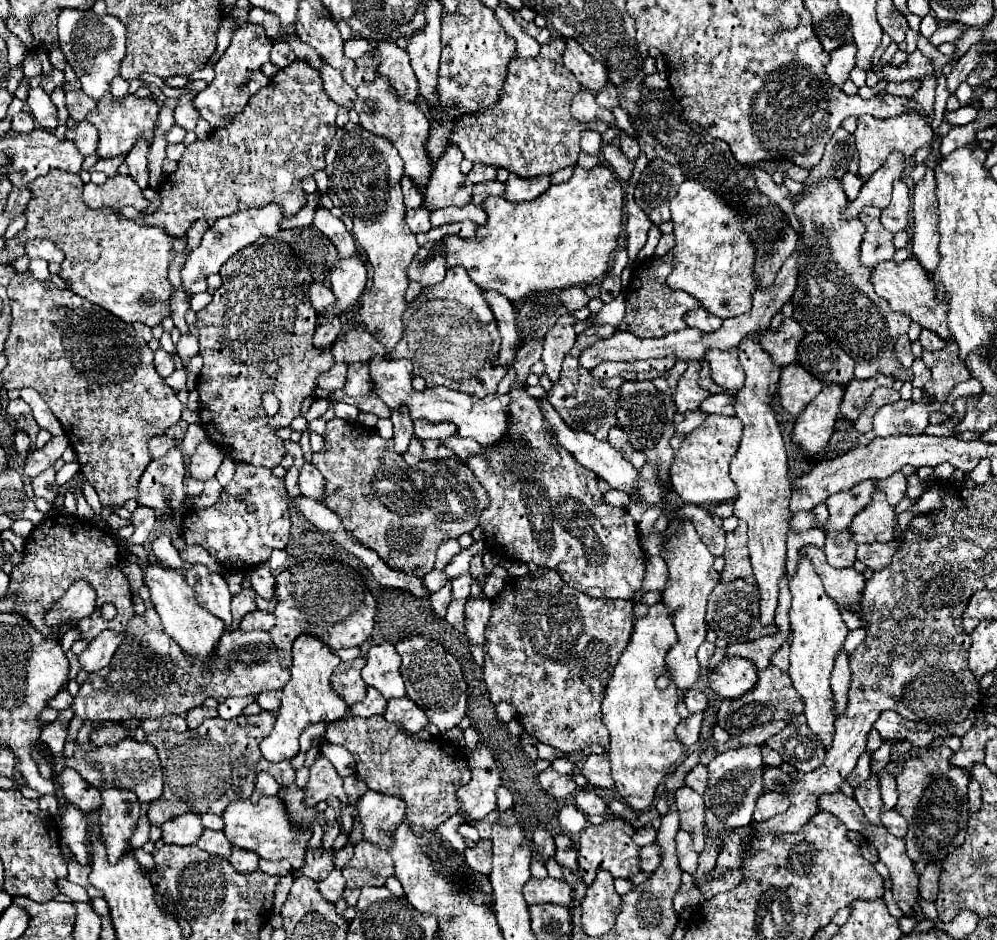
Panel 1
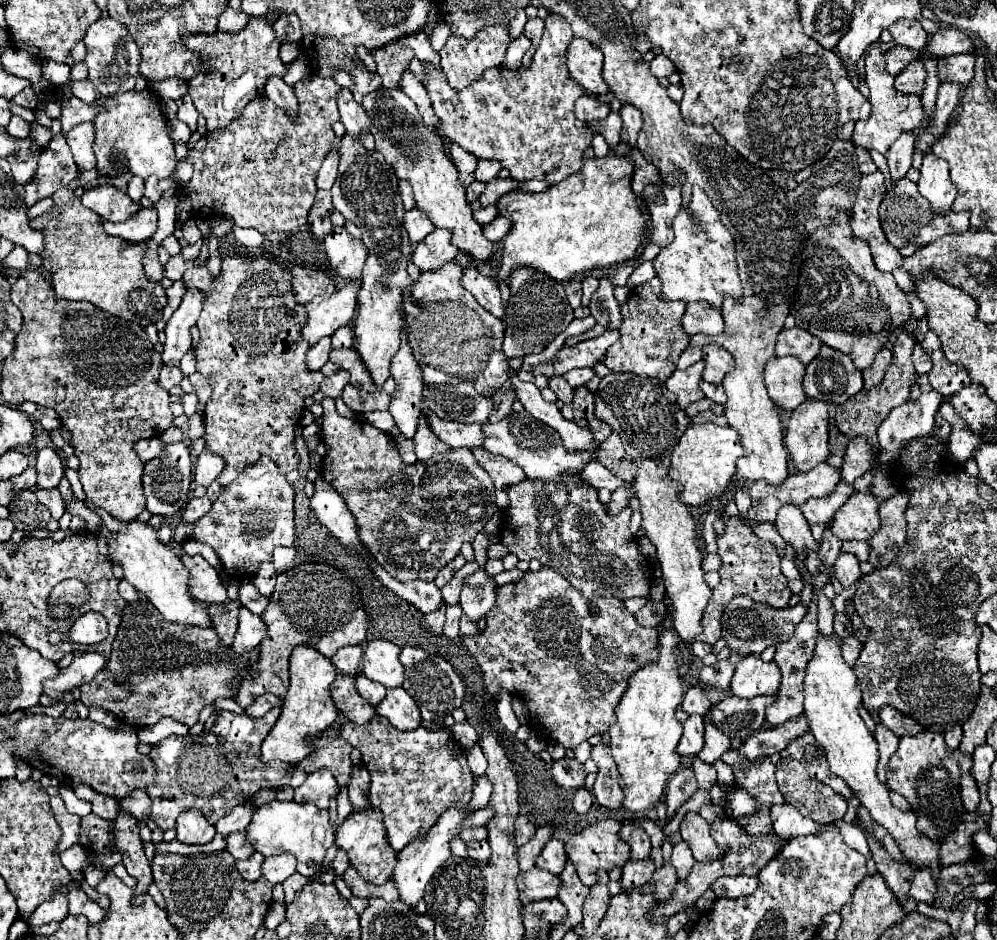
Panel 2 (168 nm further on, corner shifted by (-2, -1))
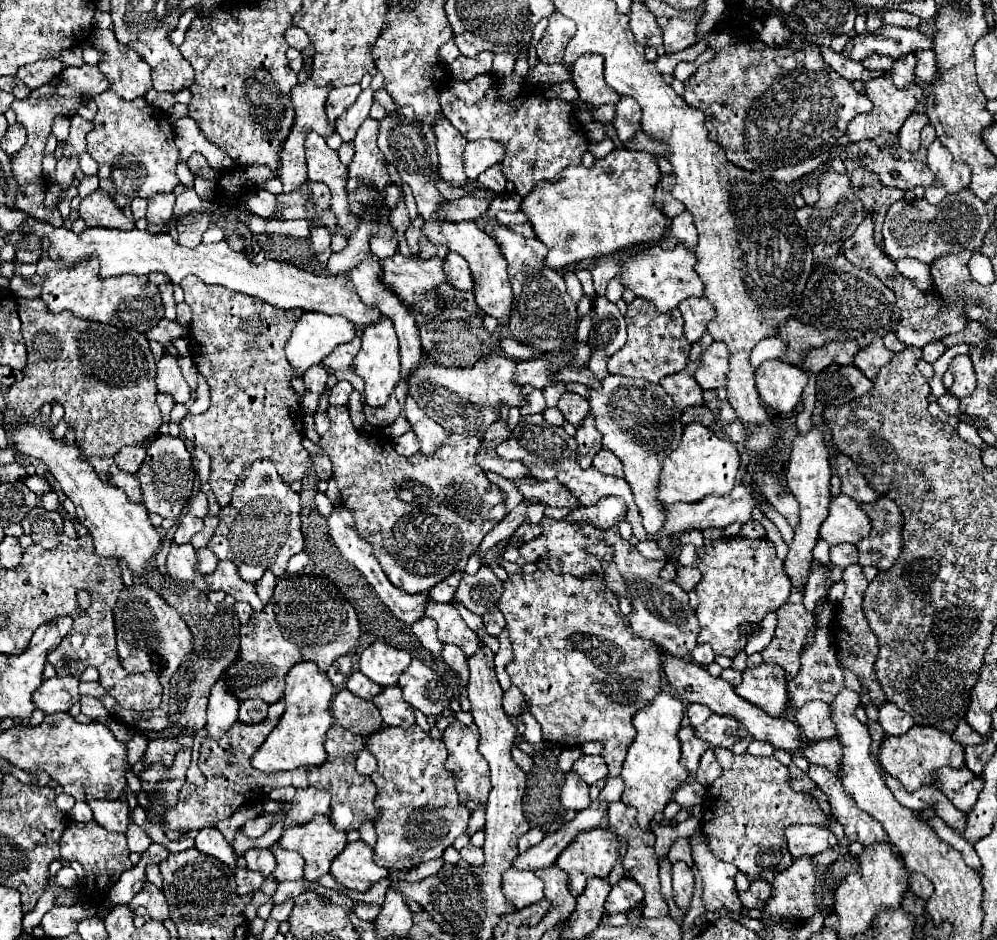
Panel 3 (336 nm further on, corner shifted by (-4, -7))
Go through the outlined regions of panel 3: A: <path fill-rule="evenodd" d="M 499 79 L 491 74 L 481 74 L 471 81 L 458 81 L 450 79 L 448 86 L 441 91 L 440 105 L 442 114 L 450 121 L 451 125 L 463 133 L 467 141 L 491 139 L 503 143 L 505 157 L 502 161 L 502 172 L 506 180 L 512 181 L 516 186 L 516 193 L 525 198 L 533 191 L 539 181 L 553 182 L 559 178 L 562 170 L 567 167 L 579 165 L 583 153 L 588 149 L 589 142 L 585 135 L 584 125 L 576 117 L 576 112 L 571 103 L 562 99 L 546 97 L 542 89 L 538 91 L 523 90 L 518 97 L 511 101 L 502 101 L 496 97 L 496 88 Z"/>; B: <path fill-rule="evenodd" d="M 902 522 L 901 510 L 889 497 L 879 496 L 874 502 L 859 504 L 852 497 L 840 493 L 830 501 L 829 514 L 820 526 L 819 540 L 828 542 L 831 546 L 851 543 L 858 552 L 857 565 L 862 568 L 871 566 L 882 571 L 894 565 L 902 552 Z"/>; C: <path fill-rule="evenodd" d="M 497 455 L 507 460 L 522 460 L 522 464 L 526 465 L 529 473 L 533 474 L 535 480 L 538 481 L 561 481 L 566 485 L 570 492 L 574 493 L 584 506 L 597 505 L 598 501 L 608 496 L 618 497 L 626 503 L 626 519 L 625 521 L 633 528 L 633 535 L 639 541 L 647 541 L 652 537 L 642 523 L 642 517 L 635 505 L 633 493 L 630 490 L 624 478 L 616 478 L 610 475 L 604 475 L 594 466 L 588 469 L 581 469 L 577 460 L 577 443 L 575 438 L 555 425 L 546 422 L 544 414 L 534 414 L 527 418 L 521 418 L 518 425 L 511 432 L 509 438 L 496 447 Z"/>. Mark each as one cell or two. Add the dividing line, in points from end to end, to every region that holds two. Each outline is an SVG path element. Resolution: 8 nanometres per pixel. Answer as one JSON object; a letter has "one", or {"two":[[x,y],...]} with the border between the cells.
{"A":"one","B":{"two":[[861,504],[860,508],[869,520],[870,530],[865,537],[860,538],[855,544]]},"C":"one"}

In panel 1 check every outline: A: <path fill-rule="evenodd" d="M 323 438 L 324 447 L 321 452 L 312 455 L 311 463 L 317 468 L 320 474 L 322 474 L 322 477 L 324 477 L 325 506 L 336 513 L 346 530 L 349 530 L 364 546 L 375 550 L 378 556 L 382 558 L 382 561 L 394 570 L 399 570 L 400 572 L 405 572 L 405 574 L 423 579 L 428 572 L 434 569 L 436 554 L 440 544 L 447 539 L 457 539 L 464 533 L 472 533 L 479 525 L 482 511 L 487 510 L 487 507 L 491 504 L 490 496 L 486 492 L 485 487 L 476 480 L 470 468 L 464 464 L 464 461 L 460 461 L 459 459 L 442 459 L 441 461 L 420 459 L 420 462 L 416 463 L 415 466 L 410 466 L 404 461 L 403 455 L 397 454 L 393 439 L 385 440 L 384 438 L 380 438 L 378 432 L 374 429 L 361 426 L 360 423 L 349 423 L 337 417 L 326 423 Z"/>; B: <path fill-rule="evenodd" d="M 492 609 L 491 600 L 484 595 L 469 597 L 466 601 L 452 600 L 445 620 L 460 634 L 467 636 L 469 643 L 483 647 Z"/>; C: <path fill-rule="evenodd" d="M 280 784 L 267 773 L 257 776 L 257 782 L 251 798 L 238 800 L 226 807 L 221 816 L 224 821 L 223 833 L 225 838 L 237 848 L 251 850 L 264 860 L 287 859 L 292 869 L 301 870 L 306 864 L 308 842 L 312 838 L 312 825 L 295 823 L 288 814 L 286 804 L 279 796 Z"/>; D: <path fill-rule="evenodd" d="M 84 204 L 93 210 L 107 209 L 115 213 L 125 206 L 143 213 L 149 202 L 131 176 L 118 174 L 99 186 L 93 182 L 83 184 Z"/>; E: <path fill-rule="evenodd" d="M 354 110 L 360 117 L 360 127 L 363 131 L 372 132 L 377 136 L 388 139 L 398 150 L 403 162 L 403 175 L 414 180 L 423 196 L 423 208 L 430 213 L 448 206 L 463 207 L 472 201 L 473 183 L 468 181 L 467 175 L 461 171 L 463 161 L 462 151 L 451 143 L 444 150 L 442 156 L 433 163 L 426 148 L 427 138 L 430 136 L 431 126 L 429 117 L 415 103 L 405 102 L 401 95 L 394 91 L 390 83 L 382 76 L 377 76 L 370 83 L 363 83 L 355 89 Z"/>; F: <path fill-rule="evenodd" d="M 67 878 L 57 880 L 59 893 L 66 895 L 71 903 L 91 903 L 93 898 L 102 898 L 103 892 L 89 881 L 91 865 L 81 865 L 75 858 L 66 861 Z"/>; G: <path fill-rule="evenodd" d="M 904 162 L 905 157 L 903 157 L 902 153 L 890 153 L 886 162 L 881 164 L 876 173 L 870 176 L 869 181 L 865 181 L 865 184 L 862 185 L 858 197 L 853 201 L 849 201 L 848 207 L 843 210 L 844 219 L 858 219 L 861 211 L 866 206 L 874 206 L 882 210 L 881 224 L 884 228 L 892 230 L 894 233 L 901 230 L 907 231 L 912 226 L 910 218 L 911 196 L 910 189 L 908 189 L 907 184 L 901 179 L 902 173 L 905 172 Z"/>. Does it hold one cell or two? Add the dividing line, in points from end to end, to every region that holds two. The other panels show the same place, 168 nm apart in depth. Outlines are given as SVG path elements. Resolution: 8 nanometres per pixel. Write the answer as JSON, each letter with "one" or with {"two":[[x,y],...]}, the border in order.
{"A":"one","B":{"two":[[465,601],[463,606],[465,634]]},"C":{"two":[[276,796],[264,796],[255,803],[248,799]]},"D":"one","E":{"two":[[435,163],[424,189],[424,198]]},"F":{"two":[[66,878],[73,883],[81,885],[90,899]]},"G":{"two":[[900,179],[893,184],[890,201],[883,211]]}}

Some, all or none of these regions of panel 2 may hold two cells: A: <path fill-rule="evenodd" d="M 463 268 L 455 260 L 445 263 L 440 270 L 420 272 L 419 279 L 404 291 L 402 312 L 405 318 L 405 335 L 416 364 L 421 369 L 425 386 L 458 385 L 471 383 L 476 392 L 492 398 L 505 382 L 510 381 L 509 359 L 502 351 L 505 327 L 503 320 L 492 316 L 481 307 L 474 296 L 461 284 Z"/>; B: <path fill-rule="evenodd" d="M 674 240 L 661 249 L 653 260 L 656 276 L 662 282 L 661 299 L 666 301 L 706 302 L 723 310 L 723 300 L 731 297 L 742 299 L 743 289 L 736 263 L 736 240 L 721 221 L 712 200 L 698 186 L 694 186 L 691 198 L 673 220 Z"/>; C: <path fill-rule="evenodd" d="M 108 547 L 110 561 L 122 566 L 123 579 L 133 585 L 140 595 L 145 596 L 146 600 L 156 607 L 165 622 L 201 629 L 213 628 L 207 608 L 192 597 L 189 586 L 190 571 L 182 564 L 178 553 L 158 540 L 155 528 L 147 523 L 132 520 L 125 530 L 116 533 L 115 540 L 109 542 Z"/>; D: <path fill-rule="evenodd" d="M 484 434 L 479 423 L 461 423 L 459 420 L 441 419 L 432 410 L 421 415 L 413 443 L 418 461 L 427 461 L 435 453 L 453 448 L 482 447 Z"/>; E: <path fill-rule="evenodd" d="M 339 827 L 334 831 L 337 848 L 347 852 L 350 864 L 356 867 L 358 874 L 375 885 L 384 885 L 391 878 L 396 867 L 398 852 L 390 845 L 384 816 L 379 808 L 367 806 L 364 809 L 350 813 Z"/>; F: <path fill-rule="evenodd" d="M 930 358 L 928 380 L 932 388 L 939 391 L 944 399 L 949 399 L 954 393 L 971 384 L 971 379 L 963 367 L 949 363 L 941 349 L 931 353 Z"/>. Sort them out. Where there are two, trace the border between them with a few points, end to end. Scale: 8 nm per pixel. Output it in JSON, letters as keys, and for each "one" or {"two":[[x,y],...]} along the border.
{"A":"one","B":"one","C":"one","D":{"two":[[424,413],[424,419],[428,424],[428,428],[451,447]]},"E":"one","F":"one"}

